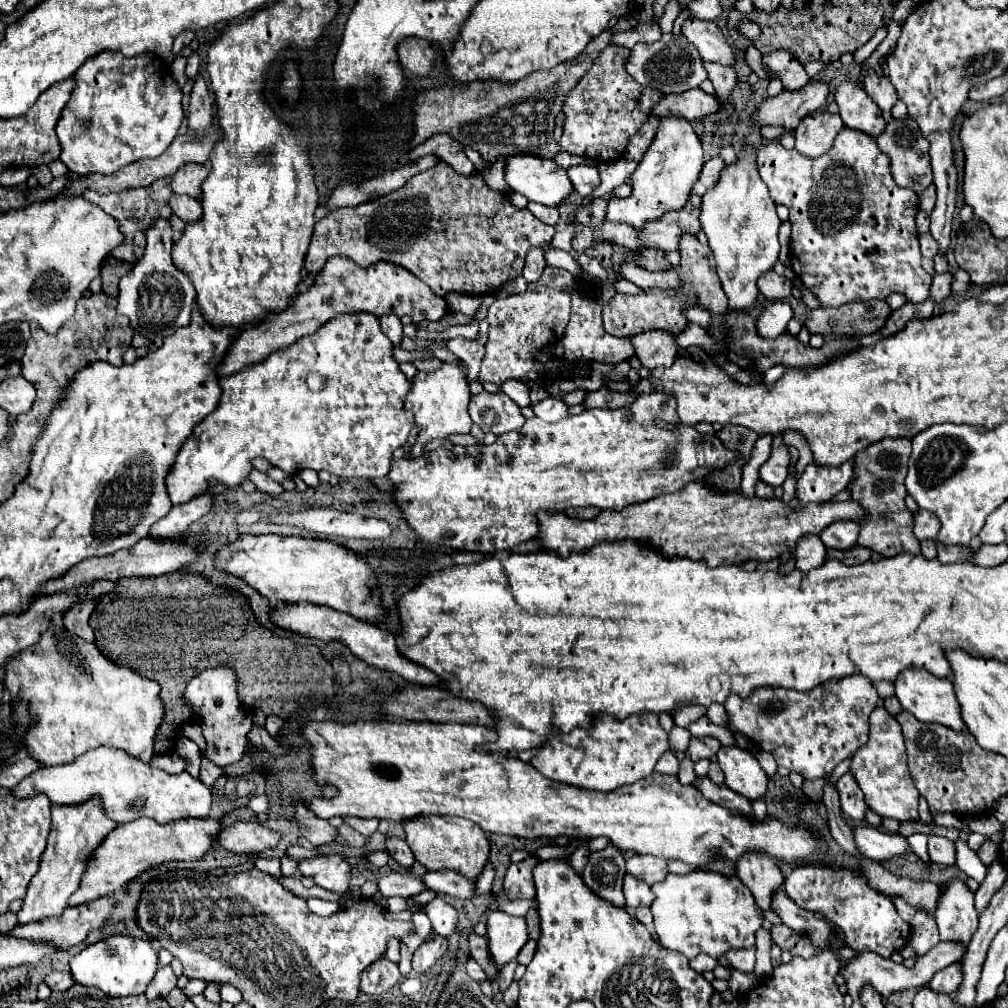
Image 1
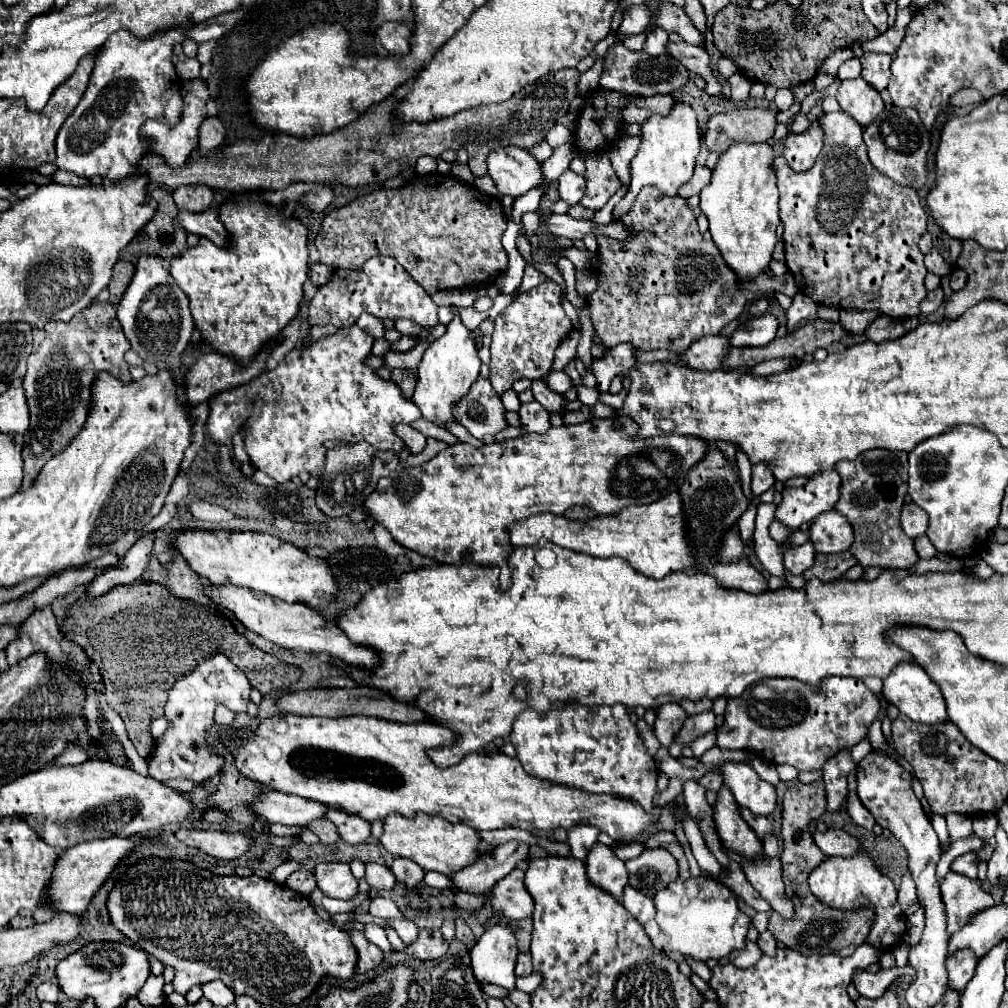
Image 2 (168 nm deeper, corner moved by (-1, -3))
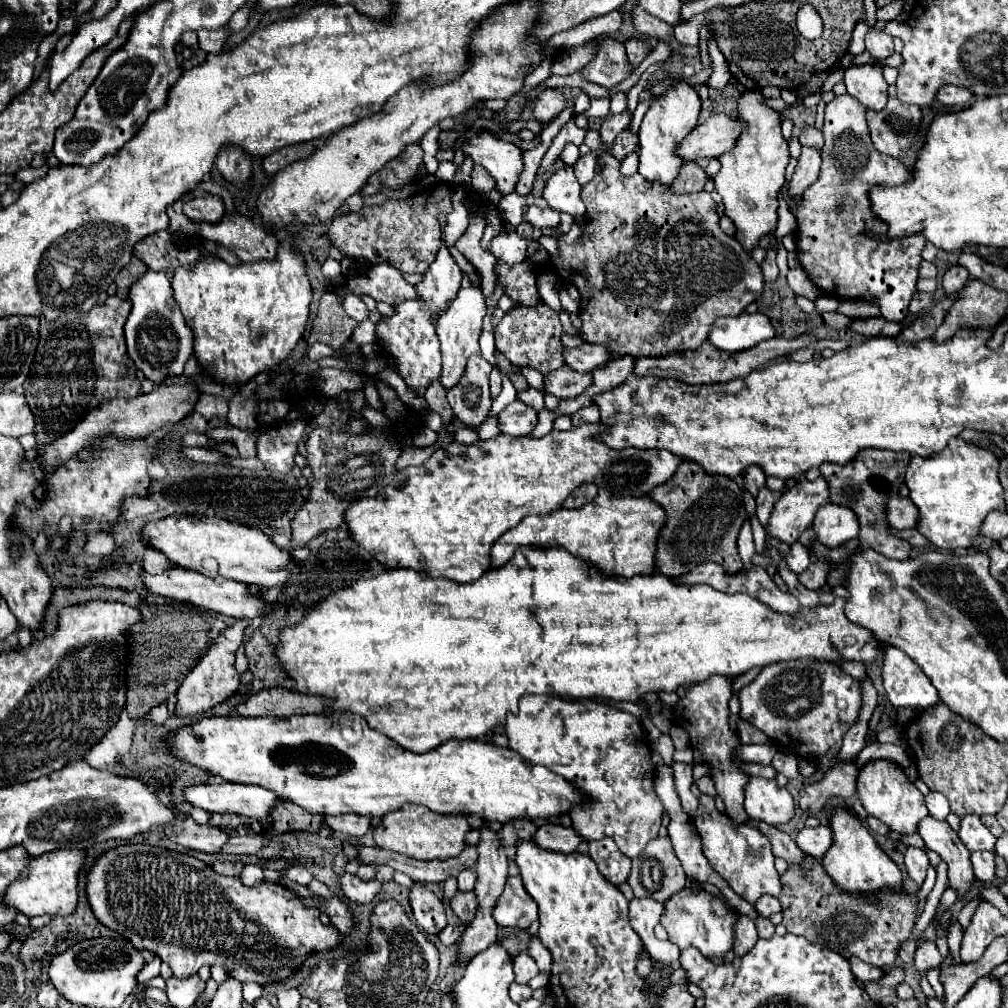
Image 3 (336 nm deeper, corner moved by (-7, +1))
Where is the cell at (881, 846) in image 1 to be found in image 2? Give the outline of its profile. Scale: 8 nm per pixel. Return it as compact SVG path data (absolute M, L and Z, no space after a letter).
M828 830L826 834L814 832L814 842L826 856L854 856L862 850L858 838L848 836L844 830Z

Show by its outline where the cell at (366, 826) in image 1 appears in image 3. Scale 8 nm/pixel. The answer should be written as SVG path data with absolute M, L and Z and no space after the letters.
M342 814L342 816L326 816L326 824L344 836L360 838L370 830L370 818L368 816L356 816L356 814Z

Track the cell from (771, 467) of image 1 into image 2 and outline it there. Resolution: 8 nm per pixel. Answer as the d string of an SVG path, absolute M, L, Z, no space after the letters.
M756 464L752 466L752 494L760 496L762 492L766 492L768 488L774 486L774 474L770 472L768 464Z

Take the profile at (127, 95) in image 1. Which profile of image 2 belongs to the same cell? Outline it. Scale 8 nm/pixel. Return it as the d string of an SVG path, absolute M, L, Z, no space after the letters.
M176 28L174 32L162 32L160 36L156 34L150 40L134 40L130 32L120 30L114 32L114 36L106 40L106 44L102 44L96 54L88 90L56 136L56 166L60 170L74 172L84 178L102 176L110 180L120 180L136 172L140 158L150 150L150 140L140 136L142 124L146 120L158 120L174 128L182 118L184 100L180 92L180 78L170 60L172 48L178 42L184 42L184 30L180 28Z

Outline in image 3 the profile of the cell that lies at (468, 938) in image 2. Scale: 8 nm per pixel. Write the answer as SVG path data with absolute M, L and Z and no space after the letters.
M458 890L450 900L450 908L462 922L470 922L476 914L476 908L478 908L476 894L472 890L470 892L460 892Z

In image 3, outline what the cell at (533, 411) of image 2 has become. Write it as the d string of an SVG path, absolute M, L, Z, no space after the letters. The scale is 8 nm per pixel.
M514 400L512 404L508 404L498 414L500 434L508 434L508 436L528 436L528 432L532 432L532 428L536 426L536 418L538 418L538 412L536 410L528 408L520 400Z

